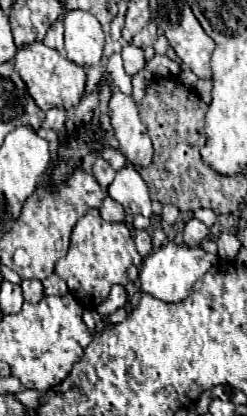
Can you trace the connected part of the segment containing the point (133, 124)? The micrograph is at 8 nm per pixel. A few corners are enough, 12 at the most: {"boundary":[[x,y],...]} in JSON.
{"boundary":[[114,91],[110,119],[134,167],[152,163],[152,141],[132,97]]}

